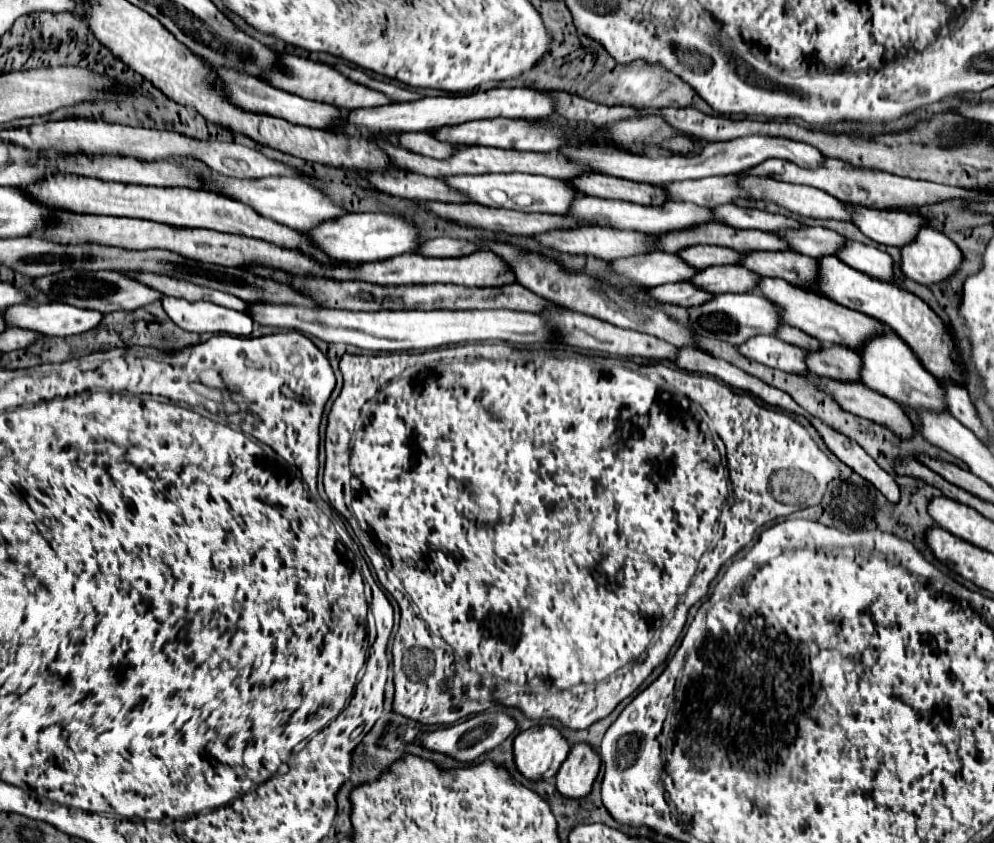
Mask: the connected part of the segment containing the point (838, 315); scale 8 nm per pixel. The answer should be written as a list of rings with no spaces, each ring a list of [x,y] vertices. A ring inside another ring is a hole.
[[[760,277],[754,291],[778,307],[778,315],[780,315],[782,323],[788,323],[790,327],[798,327],[800,331],[818,339],[822,345],[840,343],[840,345],[846,345],[856,351],[856,349],[860,349],[860,345],[864,345],[864,341],[868,337],[872,337],[874,333],[880,333],[884,329],[884,325],[880,321],[876,321],[864,313],[858,313],[854,309],[848,309],[840,303],[828,301],[828,297],[816,297],[816,293],[812,293],[812,291],[792,287],[792,283],[788,283],[784,279]]]

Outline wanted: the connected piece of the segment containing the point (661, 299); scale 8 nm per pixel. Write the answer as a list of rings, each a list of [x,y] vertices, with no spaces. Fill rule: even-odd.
[[[666,283],[660,287],[650,287],[648,293],[658,303],[672,303],[672,305],[680,305],[680,307],[702,305],[712,297],[706,291],[694,287],[692,283]]]

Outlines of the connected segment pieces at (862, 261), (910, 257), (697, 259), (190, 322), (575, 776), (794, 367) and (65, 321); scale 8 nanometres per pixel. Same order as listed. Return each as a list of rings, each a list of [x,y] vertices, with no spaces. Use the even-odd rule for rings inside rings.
[[[844,239],[840,249],[836,251],[836,257],[850,265],[852,269],[858,269],[870,277],[882,279],[882,281],[892,281],[892,257],[872,245],[864,245],[854,239]]]
[[[920,227],[912,243],[900,247],[900,269],[922,285],[944,281],[956,273],[960,261],[960,249],[932,227]]]
[[[692,245],[680,249],[678,255],[694,269],[706,269],[710,265],[732,265],[740,257],[738,251],[732,251],[728,247],[716,247],[716,245]]]
[[[164,297],[162,305],[168,317],[184,331],[228,333],[240,337],[248,337],[252,333],[252,317],[234,309],[226,309],[206,301],[188,303],[176,297]]]
[[[576,743],[568,759],[556,773],[556,789],[570,799],[580,799],[590,793],[600,769],[600,753],[588,743]]]
[[[772,335],[750,337],[744,345],[738,345],[736,349],[744,357],[758,361],[762,365],[768,365],[772,369],[780,369],[780,371],[788,371],[788,373],[806,371],[804,349],[798,349],[784,341],[778,341]]]
[[[44,303],[44,305],[12,305],[4,311],[10,327],[36,329],[44,335],[78,335],[98,327],[104,319],[104,313],[96,309],[80,309],[68,303]]]

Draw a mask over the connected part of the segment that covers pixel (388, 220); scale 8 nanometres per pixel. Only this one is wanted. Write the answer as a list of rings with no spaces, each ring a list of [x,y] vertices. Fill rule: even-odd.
[[[348,213],[330,221],[322,221],[316,229],[302,231],[312,245],[320,245],[328,257],[342,263],[368,263],[378,259],[390,259],[402,253],[410,253],[422,241],[416,229],[400,217],[386,213]]]

